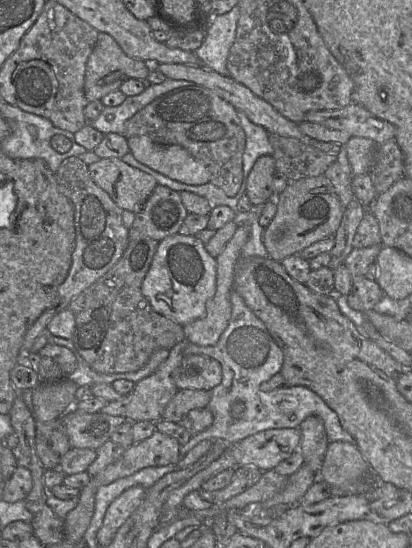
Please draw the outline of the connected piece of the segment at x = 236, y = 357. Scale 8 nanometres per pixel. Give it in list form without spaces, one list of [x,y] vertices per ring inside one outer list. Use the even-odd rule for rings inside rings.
[[[232,289],[230,293],[231,316],[229,323],[221,334],[216,345],[199,346],[188,342],[183,355],[206,355],[217,360],[221,364],[222,379],[219,385],[210,393],[207,408],[212,412],[214,421],[205,431],[191,436],[189,441],[180,446],[180,459],[203,440],[224,440],[226,443],[237,443],[246,437],[268,429],[298,428],[293,427],[294,419],[286,412],[293,411],[298,402],[290,397],[292,391],[302,386],[281,386],[272,391],[261,391],[260,385],[268,381],[273,375],[279,373],[283,366],[283,351],[275,343],[263,322],[247,307],[242,297]],[[286,397],[293,401],[280,402],[282,412],[276,406],[278,398]],[[236,401],[245,404],[245,411],[240,418],[234,418],[231,414],[231,406]]]

